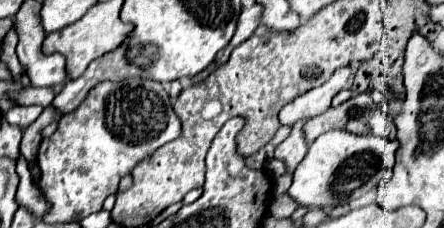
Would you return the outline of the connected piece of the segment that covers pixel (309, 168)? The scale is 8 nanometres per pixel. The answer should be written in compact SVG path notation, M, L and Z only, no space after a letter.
M330 130L322 134L316 142L310 144L308 154L304 160L296 166L294 170L294 182L288 190L288 194L302 206L308 208L332 208L338 204L346 204L350 200L356 200L358 196L366 194L368 190L376 188L382 180L386 180L394 168L394 156L398 152L398 142L396 140L386 140L378 138L374 134L352 134L346 130Z

